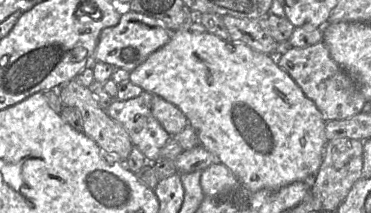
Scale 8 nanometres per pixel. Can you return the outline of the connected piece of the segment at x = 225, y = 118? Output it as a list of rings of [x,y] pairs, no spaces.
[[[177,31],[172,32],[164,46],[130,72],[129,80],[144,91],[177,106],[196,131],[200,145],[211,152],[217,162],[225,165],[248,193],[309,181],[321,166],[328,142],[325,137],[326,121],[315,103],[305,96],[271,55],[207,32]]]

